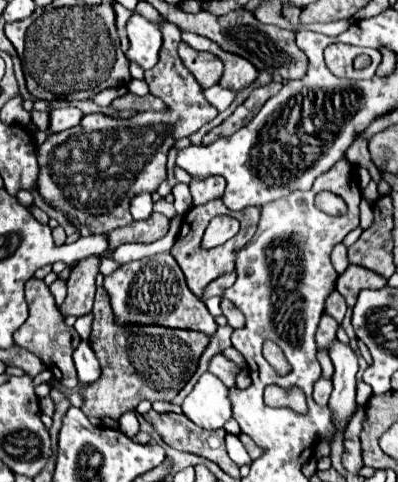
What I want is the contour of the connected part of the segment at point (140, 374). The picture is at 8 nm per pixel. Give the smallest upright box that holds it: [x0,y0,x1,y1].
[81,287,209,419]

